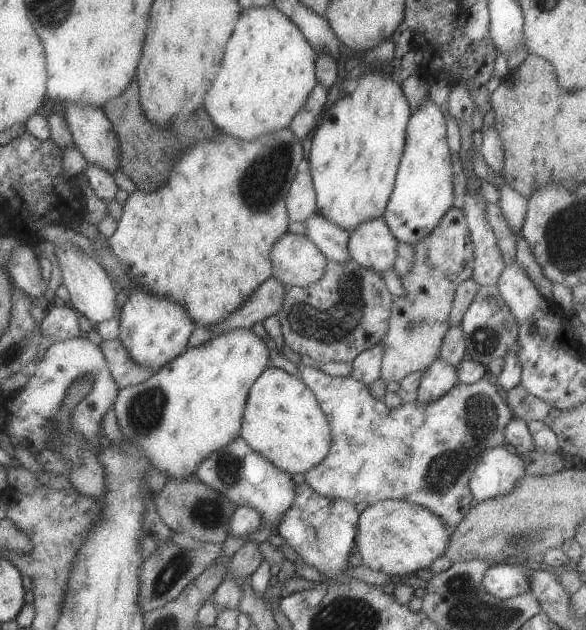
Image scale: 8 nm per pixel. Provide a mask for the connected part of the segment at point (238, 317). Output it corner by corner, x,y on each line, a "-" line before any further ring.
274,277
267,278
238,310
228,314
228,318
224,318
222,322
209,326
209,330
214,333
232,329
250,330
254,324
262,323
268,316
280,312
286,290
288,287
280,280

